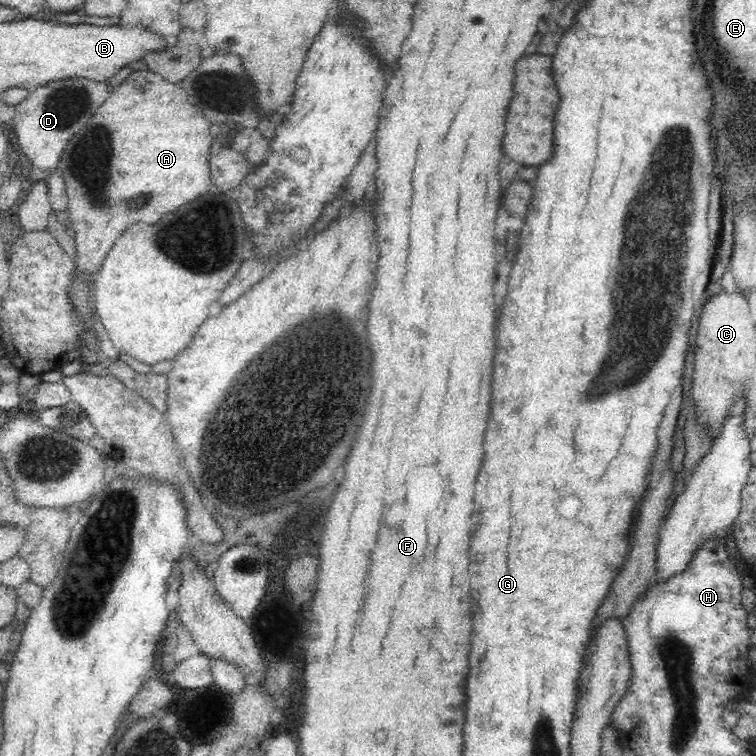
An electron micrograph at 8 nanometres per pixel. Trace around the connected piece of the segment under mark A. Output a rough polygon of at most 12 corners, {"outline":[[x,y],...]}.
{"outline":[[133,71],[58,168],[86,366],[94,284],[132,224],[210,190],[208,122]]}

